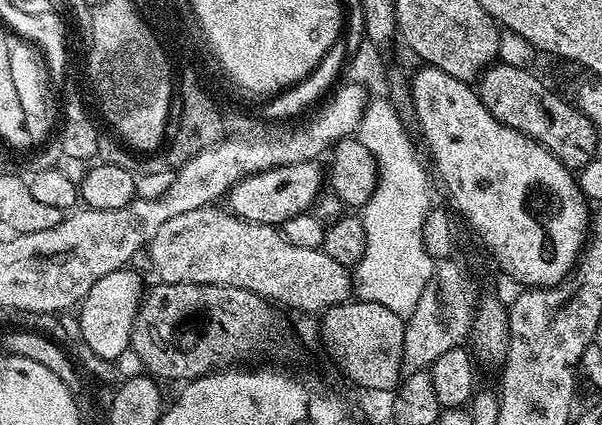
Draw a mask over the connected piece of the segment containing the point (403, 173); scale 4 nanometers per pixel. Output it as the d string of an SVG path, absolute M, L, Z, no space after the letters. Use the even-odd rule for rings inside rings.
M388 99L370 100L361 116L355 137L377 162L379 176L373 193L360 214L367 235L363 259L355 266L355 293L362 301L377 303L377 281L403 277L430 281L435 277L435 258L423 243L423 223L429 214L429 173L417 154L417 145L405 130L402 114ZM434 265L434 269L433 269Z

